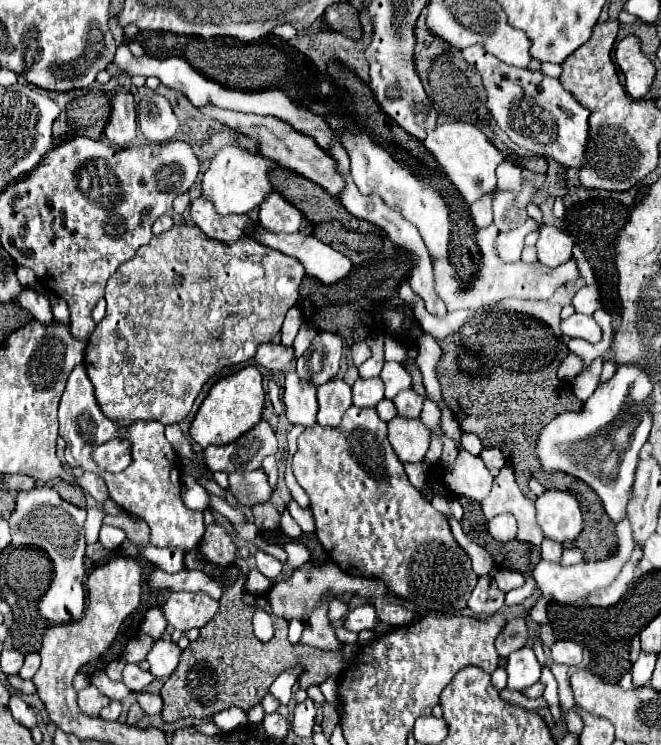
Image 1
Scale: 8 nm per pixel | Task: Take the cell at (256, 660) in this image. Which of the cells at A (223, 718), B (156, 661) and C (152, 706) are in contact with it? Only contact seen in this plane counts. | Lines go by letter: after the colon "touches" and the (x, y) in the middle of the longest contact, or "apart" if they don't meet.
A: touches (226, 709)
B: touches (177, 665)
C: touches (162, 703)

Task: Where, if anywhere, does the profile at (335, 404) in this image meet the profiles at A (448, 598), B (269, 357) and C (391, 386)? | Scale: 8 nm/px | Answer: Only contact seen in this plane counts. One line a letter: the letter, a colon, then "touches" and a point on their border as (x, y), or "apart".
A: touches (335, 425)
B: apart
C: apart

